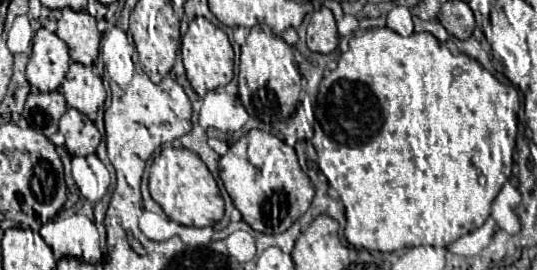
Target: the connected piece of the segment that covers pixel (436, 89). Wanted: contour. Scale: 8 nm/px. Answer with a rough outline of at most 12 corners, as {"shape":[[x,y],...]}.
{"shape":[[431,33],[349,39],[315,103],[355,249],[447,247],[519,93]]}

